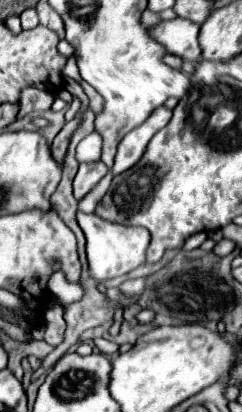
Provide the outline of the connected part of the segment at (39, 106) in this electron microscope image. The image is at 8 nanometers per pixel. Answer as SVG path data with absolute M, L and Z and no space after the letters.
M24 88L20 96L20 112L16 118L24 118L30 112L42 112L48 110L54 102L54 95L36 88Z

